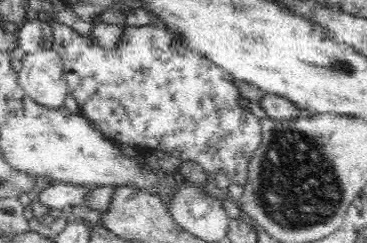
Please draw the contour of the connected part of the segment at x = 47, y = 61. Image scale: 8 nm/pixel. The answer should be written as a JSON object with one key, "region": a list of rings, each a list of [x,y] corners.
{"region":[[[52,49],[43,50],[26,54],[22,62],[18,83],[25,94],[43,107],[63,108],[68,95],[68,84],[64,77],[61,56]]]}

